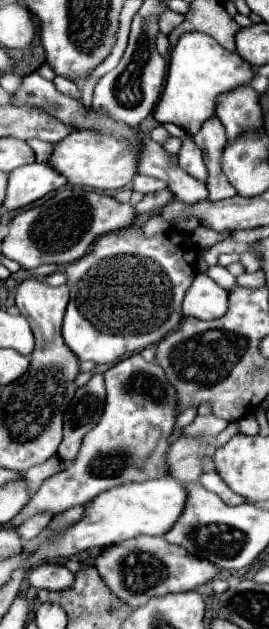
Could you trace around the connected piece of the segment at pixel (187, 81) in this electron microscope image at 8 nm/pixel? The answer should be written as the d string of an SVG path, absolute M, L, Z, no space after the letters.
M185 33L171 49L169 71L161 99L153 111L159 123L175 123L195 135L205 119L215 113L215 97L251 81L251 65L237 53L225 51L215 39L201 33Z

